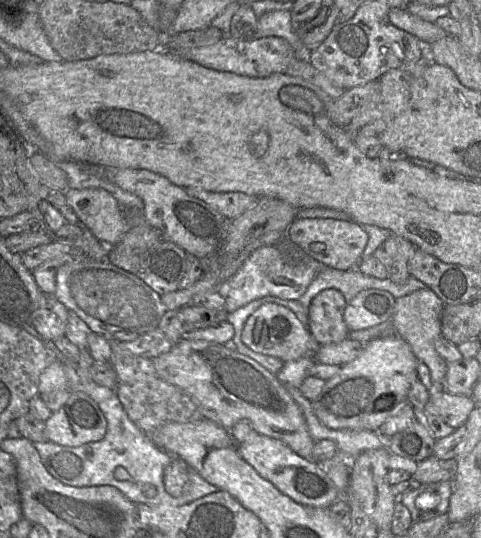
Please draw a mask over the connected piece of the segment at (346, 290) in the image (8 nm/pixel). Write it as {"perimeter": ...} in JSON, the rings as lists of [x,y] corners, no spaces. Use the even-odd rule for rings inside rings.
{"perimeter":[[[326,267],[314,278],[306,292],[298,300],[307,310],[317,294],[330,288],[339,290],[348,303],[359,292],[367,289],[385,290],[392,294],[394,298],[399,298],[418,289],[427,288],[427,285],[411,275],[405,283],[397,284],[388,278],[379,279],[365,275],[358,268],[338,270]]]}

